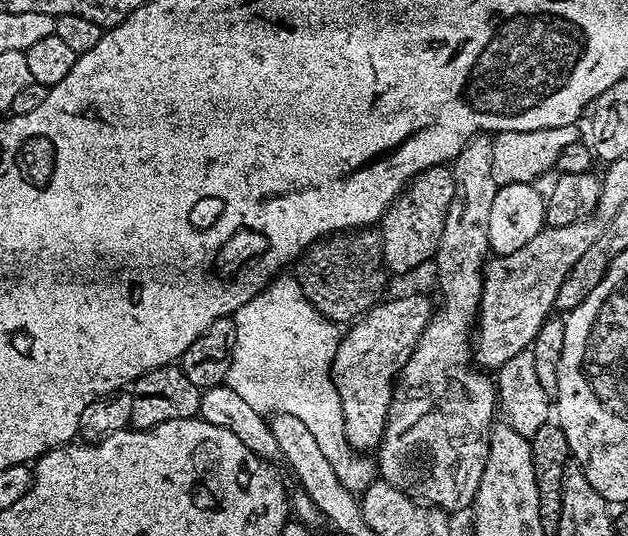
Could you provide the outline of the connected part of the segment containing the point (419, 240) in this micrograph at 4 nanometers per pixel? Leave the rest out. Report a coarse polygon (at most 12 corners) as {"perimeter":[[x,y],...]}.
{"perimeter":[[454,170],[406,182],[380,222],[382,264],[410,273],[433,258]]}

